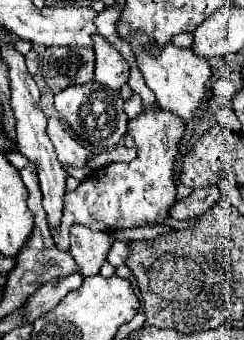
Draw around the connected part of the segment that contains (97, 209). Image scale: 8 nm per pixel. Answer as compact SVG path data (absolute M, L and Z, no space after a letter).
M157 108L157 110L141 112L139 118L129 122L127 132L133 136L133 140L139 148L139 156L135 160L131 160L127 164L109 164L105 168L99 168L97 172L91 172L91 176L87 180L83 180L79 184L79 188L65 190L61 222L57 228L51 228L51 236L55 240L55 246L61 252L69 252L69 230L75 224L87 226L91 230L113 234L113 232L125 230L125 228L143 228L149 224L163 224L171 218L169 210L177 202L177 198L175 198L177 196L175 158L179 156L179 144L181 144L185 126L181 124L181 120L177 120L177 116L169 116L169 112L161 112L161 108Z

